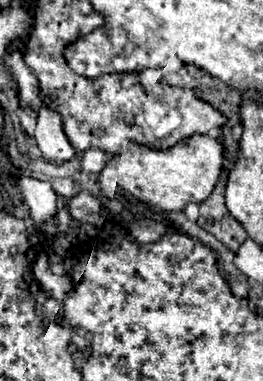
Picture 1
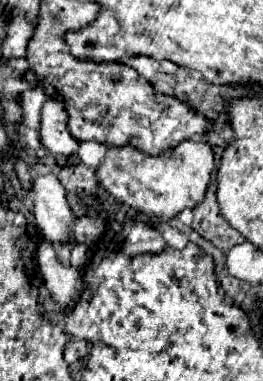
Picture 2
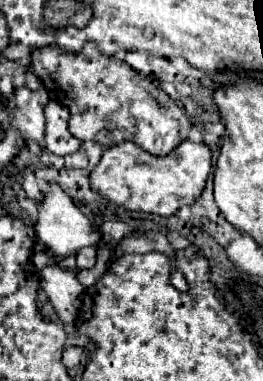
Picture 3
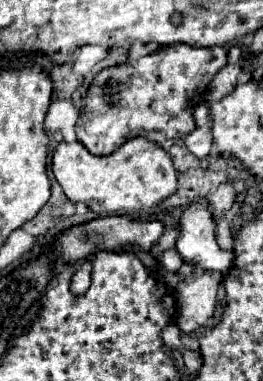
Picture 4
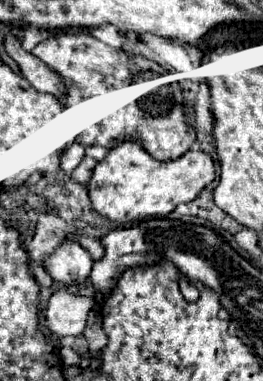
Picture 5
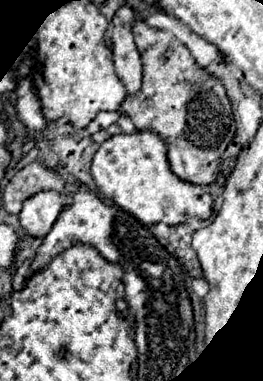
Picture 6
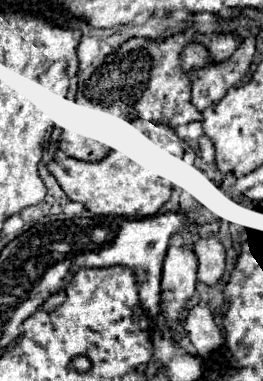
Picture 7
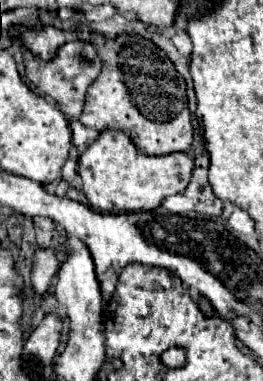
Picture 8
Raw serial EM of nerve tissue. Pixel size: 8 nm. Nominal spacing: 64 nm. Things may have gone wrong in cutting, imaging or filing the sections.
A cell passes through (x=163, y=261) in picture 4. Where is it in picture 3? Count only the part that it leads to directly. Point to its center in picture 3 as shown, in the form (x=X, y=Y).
(x=86, y=260)

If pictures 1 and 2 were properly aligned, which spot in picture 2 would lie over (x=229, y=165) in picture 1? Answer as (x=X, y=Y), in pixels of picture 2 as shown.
(x=226, y=172)

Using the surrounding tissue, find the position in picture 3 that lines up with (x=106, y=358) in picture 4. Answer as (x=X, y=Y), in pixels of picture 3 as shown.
(x=156, y=358)

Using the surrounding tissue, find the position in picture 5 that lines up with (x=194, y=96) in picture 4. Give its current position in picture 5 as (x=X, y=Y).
(x=63, y=86)

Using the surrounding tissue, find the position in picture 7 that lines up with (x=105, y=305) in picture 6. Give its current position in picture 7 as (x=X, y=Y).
(x=75, y=302)

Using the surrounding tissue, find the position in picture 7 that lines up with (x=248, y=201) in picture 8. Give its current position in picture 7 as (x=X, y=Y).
(x=5, y=204)

